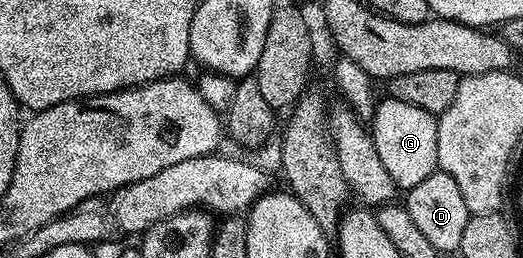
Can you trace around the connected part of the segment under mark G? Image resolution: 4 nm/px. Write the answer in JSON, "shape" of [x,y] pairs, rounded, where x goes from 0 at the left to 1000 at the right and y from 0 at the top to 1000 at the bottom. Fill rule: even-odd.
{"shape":[[[744,376],[732,388],[717,411],[715,481],[706,481],[704,504],[715,527],[719,593],[727,593],[727,624],[734,655],[742,655],[742,686],[750,686],[755,729],[782,733],[839,659],[837,469],[818,422],[803,422],[803,407],[780,407]]]}

